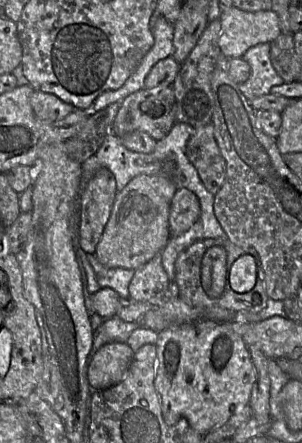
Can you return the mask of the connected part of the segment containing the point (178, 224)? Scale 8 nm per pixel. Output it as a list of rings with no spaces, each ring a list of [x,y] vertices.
[[[187,188],[177,189],[170,207],[170,237],[186,232],[200,216],[200,202],[197,196]]]

